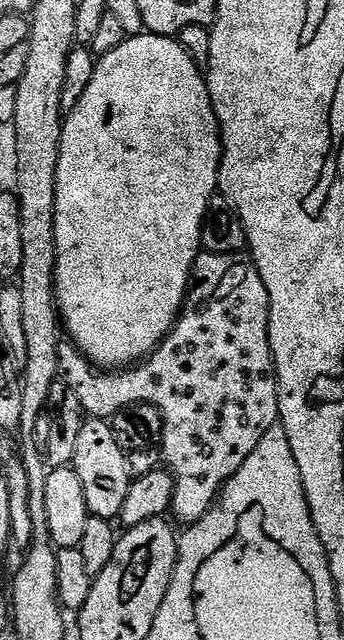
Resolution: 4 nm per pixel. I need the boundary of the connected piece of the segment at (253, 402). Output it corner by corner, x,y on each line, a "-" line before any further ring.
201,253
200,257
196,259
194,281
191,283
188,296
184,300
184,309
180,311
176,325
172,327
172,331
168,334
168,337
161,342
160,346
147,360
119,372
105,372
93,366
72,345
71,341
64,340
60,343
60,373
63,381
67,382
70,388
74,388
74,396
78,396
85,415
108,420
122,408
133,406
139,402
144,402
147,406
152,406
160,412
160,415
164,417
162,462
170,471
174,484
176,485
171,513
173,515
177,514
184,521
184,524
191,524
202,520
202,516
206,516
206,512
211,506
216,505
216,499
224,483
234,476
234,472
238,472
238,468
242,468
242,464
246,464
246,456
250,456
250,452
254,452
254,448
258,448
262,436
266,436
266,432
270,432
270,428
277,425
280,416
280,401
278,400
278,386
276,384
276,361
272,359
272,349
270,348
270,340
268,339
268,293
266,292
266,284
262,284
262,276
258,272
255,264
252,263
251,257
245,256
243,253

